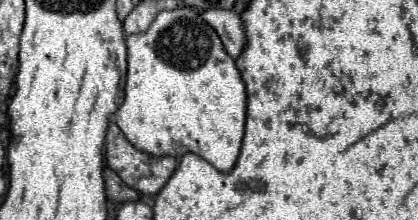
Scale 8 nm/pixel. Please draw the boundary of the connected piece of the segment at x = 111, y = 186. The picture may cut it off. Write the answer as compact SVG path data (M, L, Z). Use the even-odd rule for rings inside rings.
M110 168L104 170L104 182L106 182L106 196L112 202L126 202L126 200L140 200L140 194L132 190L128 184L124 184Z

